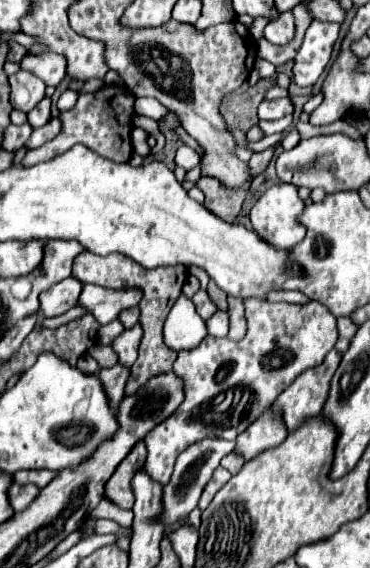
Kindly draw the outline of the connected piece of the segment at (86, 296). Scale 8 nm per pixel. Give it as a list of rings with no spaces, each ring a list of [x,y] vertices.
[[[85,284],[77,306],[91,312],[99,318],[99,324],[109,324],[117,320],[119,312],[137,306],[139,292],[107,292],[107,288],[99,288],[95,284]]]

